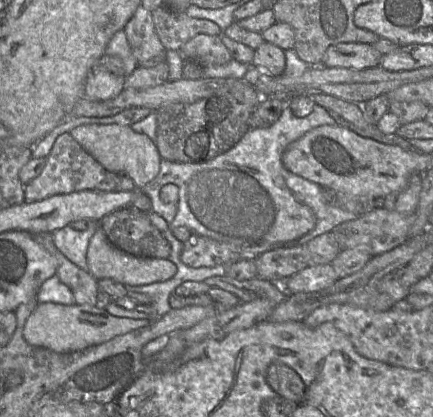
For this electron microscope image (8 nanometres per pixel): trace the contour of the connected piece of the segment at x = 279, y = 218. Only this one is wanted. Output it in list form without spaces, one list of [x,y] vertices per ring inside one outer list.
[[[286,103],[280,118],[276,122],[265,128],[250,128],[234,147],[210,161],[204,163],[180,163],[162,158],[160,161],[160,169],[156,177],[139,190],[141,190],[146,195],[148,189],[150,189],[153,185],[165,185],[168,183],[175,184],[179,190],[179,199],[177,202],[178,210],[176,216],[171,222],[172,227],[184,226],[195,232],[197,235],[209,237],[220,242],[231,244],[238,249],[239,254],[254,254],[255,257],[257,257],[262,253],[277,247],[292,247],[303,244],[315,238],[316,236],[332,231],[335,227],[342,223],[354,220],[359,217],[350,211],[344,210],[338,206],[331,204],[327,199],[327,193],[324,191],[324,188],[321,185],[292,173],[285,168],[282,162],[282,155],[292,142],[301,138],[304,134],[313,128],[322,125],[336,125],[336,121],[321,105],[320,108],[313,107],[313,110],[309,115],[305,117],[298,117],[290,109],[289,104]]]

